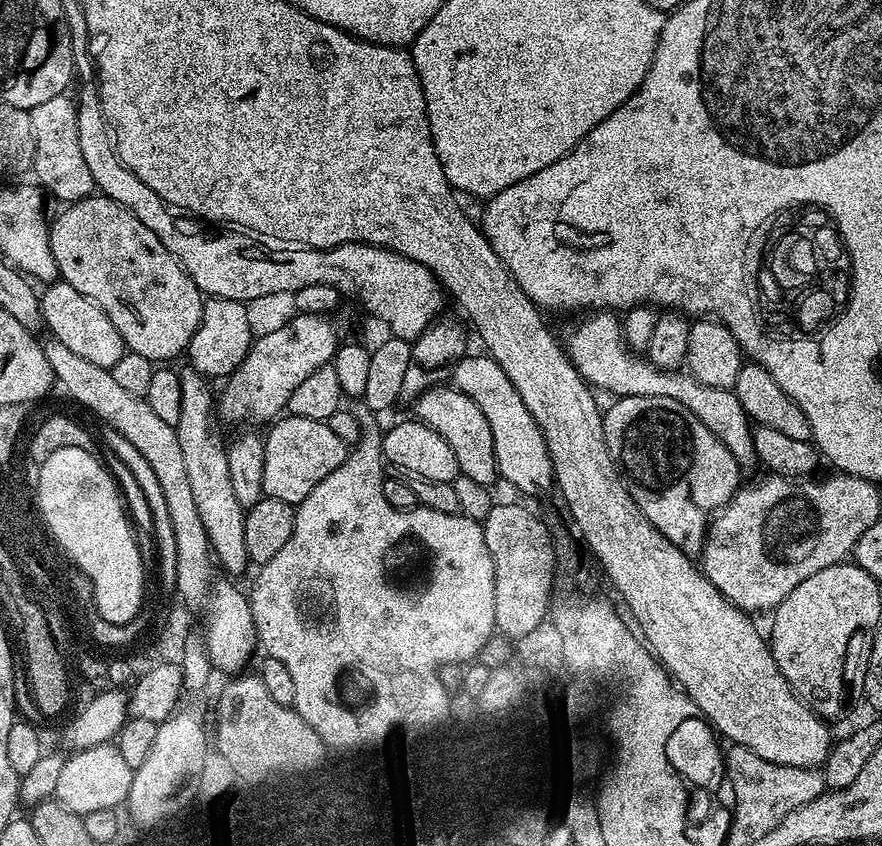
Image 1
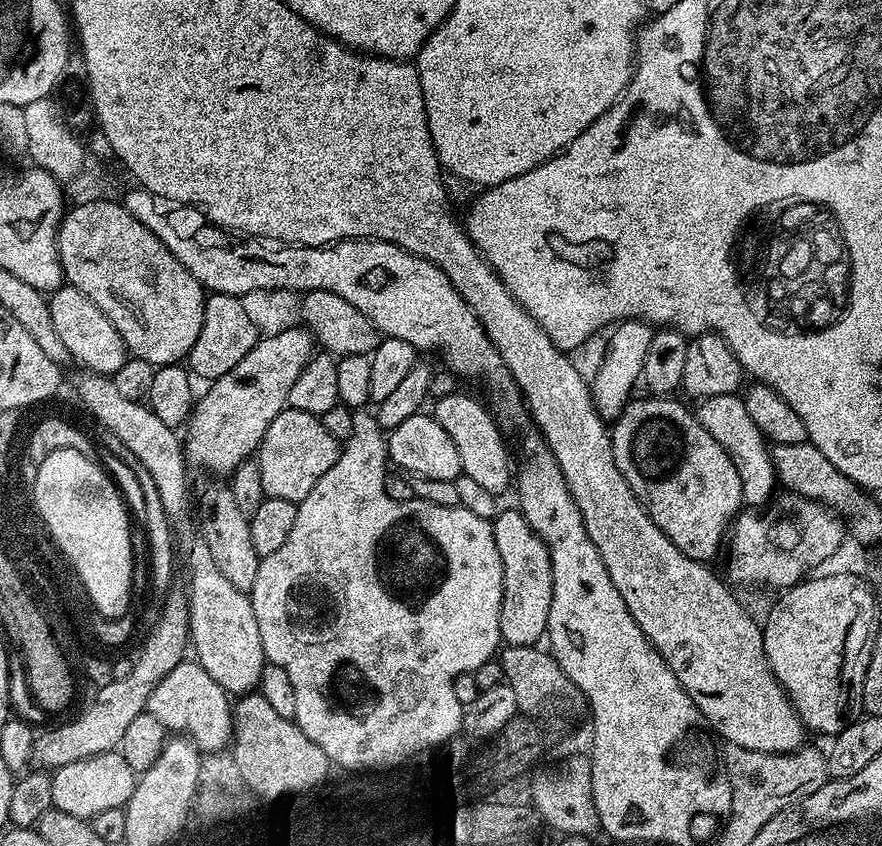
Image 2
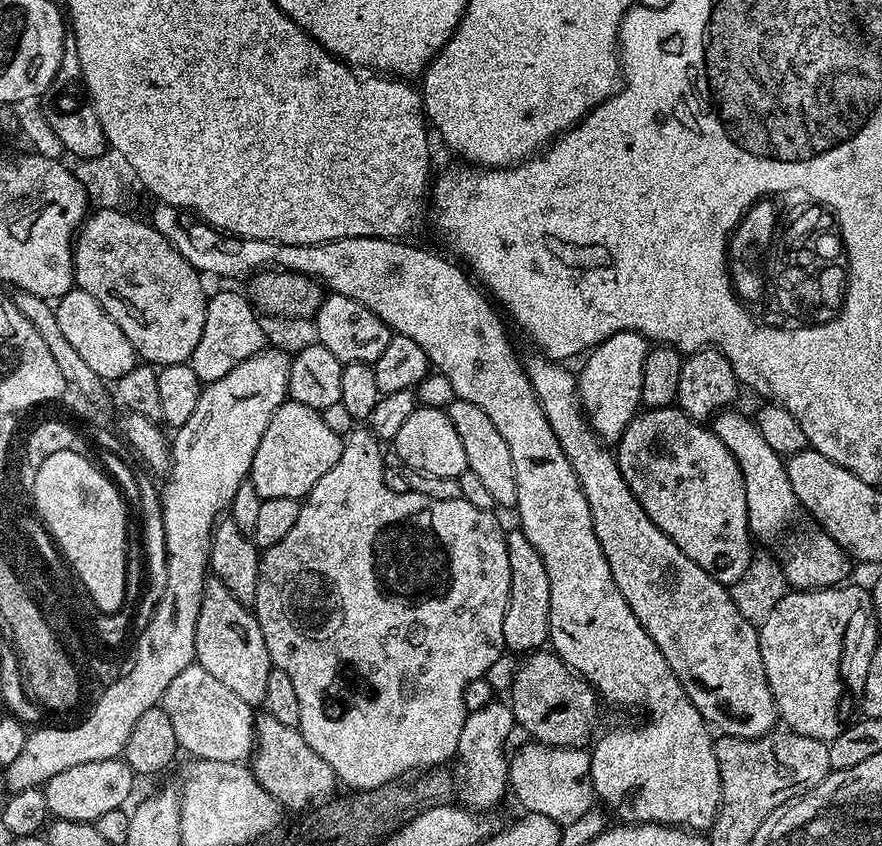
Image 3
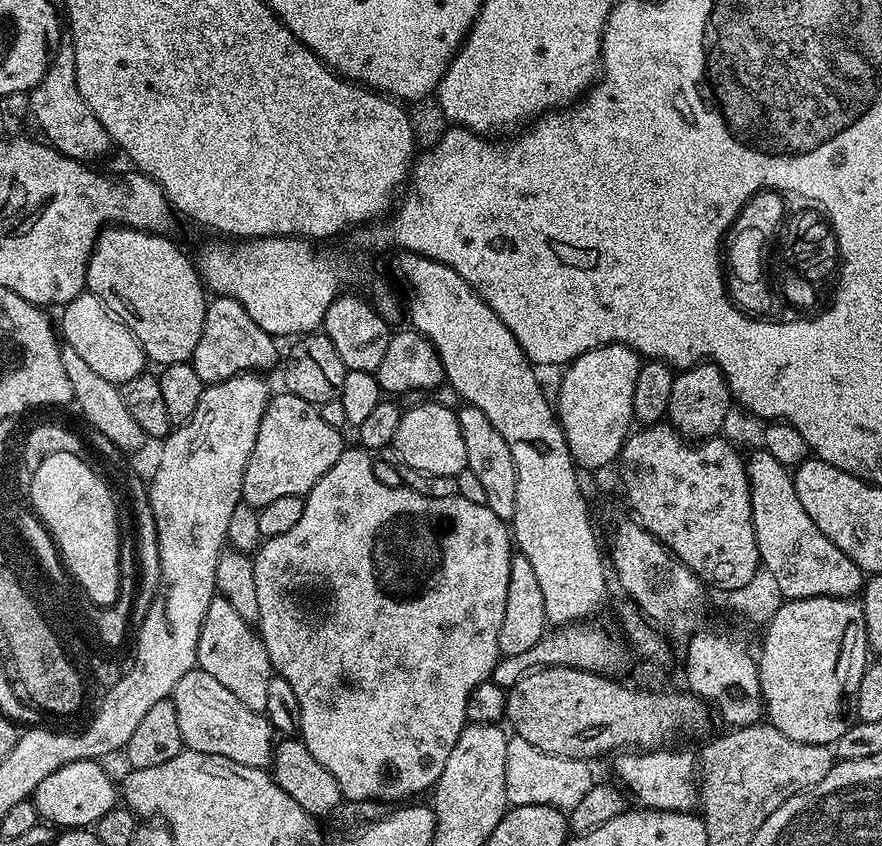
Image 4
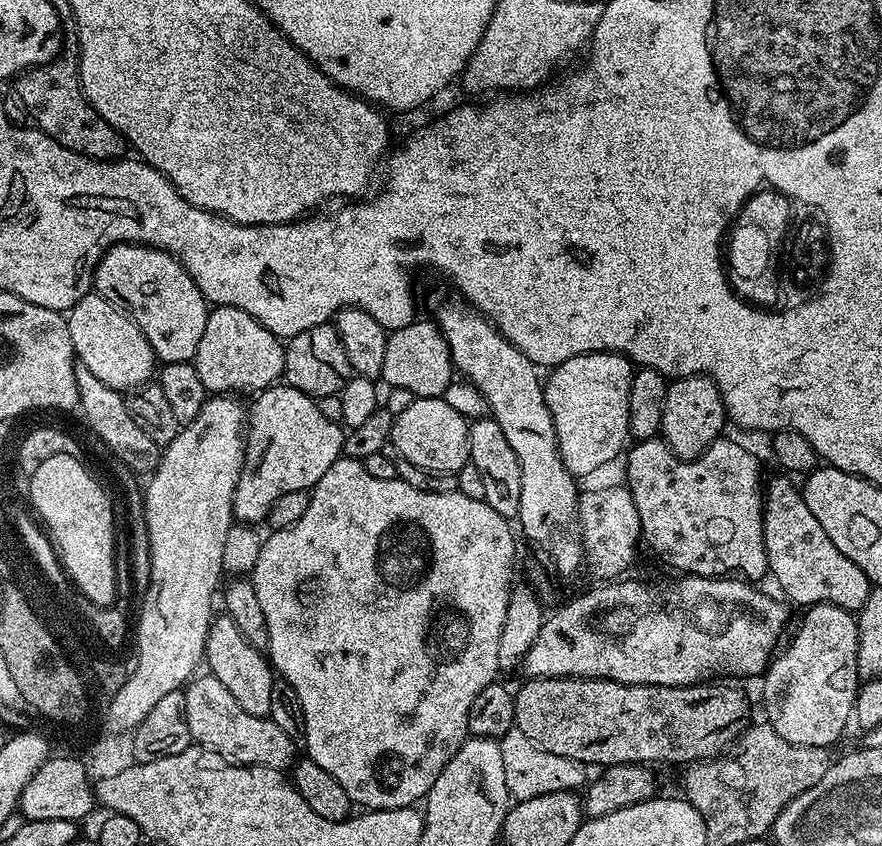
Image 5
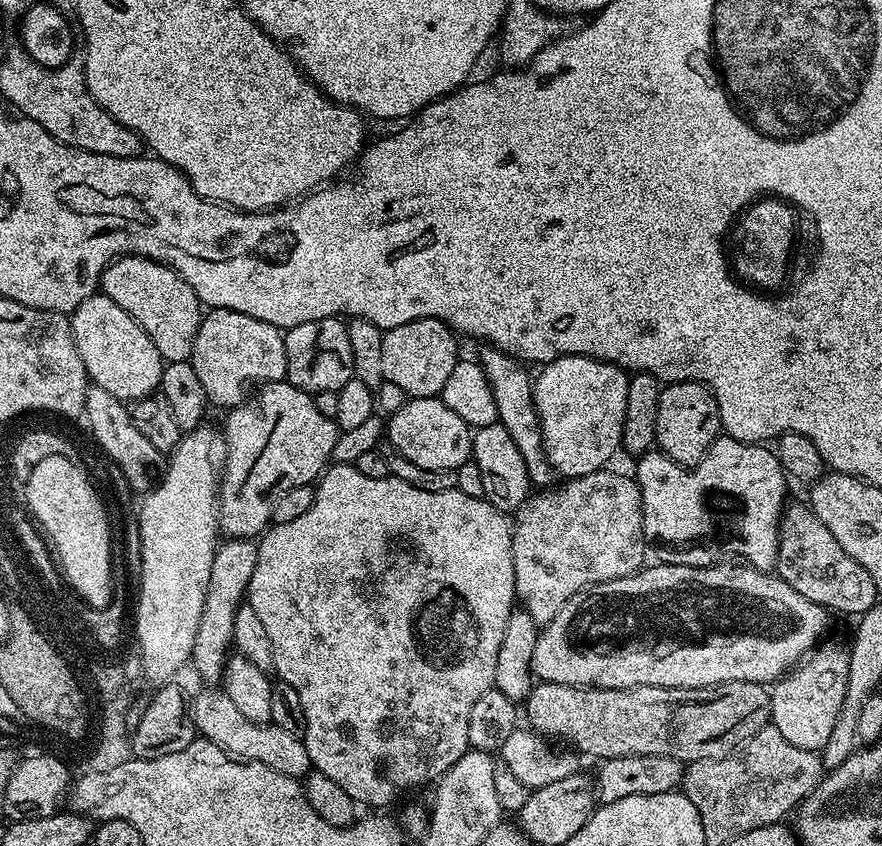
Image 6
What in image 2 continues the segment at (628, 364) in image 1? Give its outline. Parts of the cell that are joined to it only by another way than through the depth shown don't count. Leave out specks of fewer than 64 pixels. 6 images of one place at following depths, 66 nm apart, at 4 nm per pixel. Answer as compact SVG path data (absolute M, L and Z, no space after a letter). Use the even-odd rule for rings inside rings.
M730 394L711 396L709 400L699 401L694 411L698 422L710 434L710 438L714 438L714 442L718 442L722 450L726 450L730 462L734 462L734 470L738 470L738 478L742 482L744 504L752 510L763 509L773 499L778 481L772 465L769 441L765 440L762 430L754 426L754 418L750 418L743 399L739 395Z

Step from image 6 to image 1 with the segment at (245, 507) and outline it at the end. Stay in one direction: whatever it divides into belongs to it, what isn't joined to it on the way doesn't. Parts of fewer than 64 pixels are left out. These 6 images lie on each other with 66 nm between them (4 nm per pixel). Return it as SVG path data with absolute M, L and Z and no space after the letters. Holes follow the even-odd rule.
M285 415L269 428L272 429L264 436L266 467L262 469L262 486L264 495L270 498L278 498L293 506L300 505L306 494L310 494L326 474L338 470L348 456L349 445L337 438L323 420Z

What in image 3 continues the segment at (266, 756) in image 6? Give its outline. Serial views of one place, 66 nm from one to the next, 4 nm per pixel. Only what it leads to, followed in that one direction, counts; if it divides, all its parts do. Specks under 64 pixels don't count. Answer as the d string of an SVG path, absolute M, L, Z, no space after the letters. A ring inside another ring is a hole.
M192 663L170 686L166 686L166 694L162 701L162 707L174 726L174 738L181 749L189 753L189 757L210 762L230 762L238 764L247 761L251 757L256 746L256 733L254 731L253 705L242 702L238 694L234 694L218 678L212 677L201 664Z

